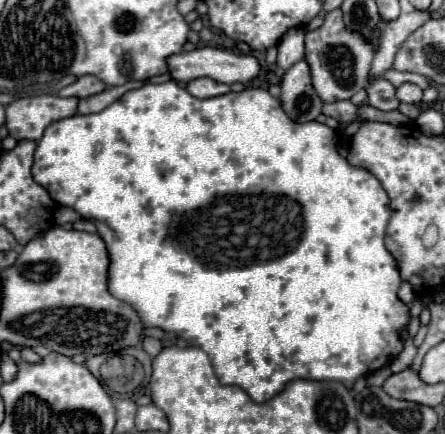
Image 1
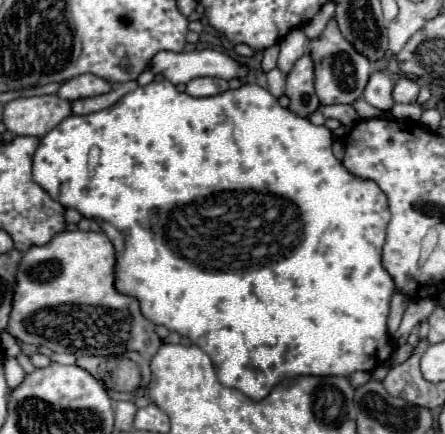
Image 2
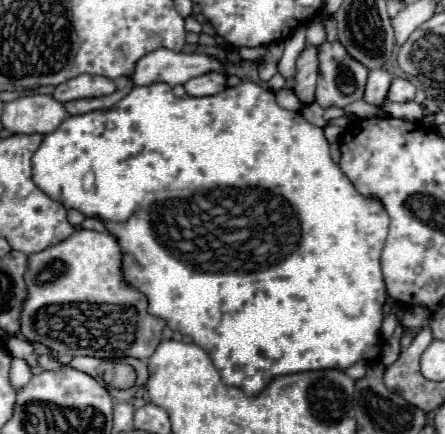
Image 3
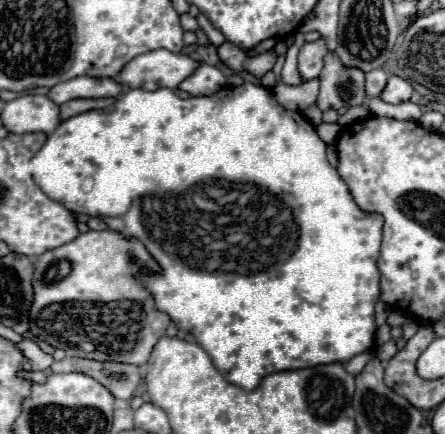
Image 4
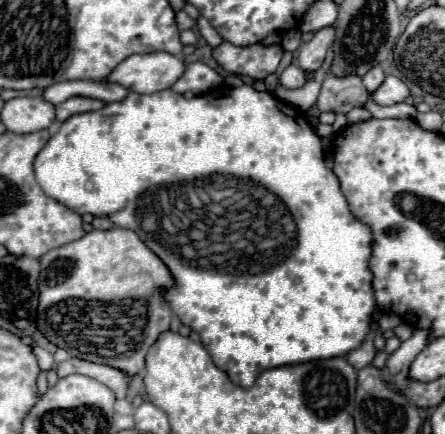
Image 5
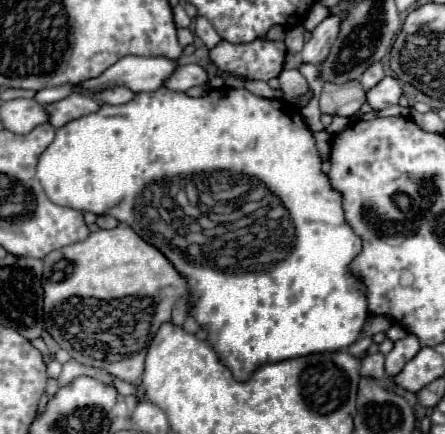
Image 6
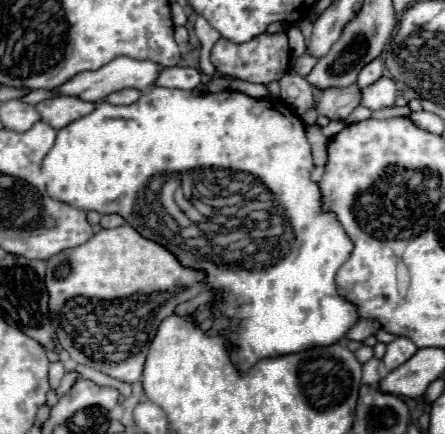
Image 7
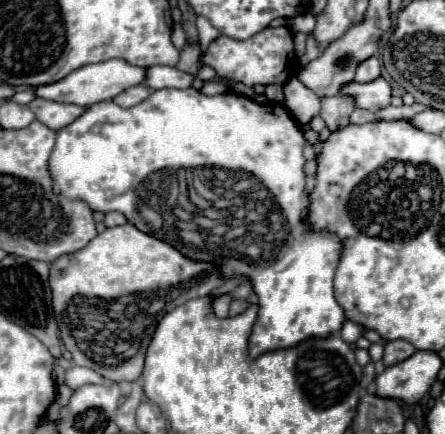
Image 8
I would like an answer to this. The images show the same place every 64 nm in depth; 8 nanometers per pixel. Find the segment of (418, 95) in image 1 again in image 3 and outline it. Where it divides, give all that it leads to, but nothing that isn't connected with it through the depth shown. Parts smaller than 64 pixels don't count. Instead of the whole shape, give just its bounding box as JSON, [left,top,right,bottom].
[388,78,416,102]

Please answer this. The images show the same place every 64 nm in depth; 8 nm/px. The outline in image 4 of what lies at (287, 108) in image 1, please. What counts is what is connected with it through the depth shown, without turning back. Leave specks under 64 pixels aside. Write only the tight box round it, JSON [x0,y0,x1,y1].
[298,40,326,82]

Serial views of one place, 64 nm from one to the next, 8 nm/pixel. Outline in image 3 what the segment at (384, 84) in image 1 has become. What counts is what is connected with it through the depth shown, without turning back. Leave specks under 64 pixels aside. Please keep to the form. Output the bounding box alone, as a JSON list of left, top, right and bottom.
[364,70,392,106]

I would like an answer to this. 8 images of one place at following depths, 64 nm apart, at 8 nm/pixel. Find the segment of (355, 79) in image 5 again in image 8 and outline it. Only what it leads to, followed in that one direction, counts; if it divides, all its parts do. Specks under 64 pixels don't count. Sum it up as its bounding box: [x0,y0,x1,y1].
[320,94,354,132]

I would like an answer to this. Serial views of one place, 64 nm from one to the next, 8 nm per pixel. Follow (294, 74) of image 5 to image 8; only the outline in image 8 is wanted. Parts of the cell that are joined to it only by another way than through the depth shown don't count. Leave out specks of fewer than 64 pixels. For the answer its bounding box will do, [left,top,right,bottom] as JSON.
[282,76,320,126]

